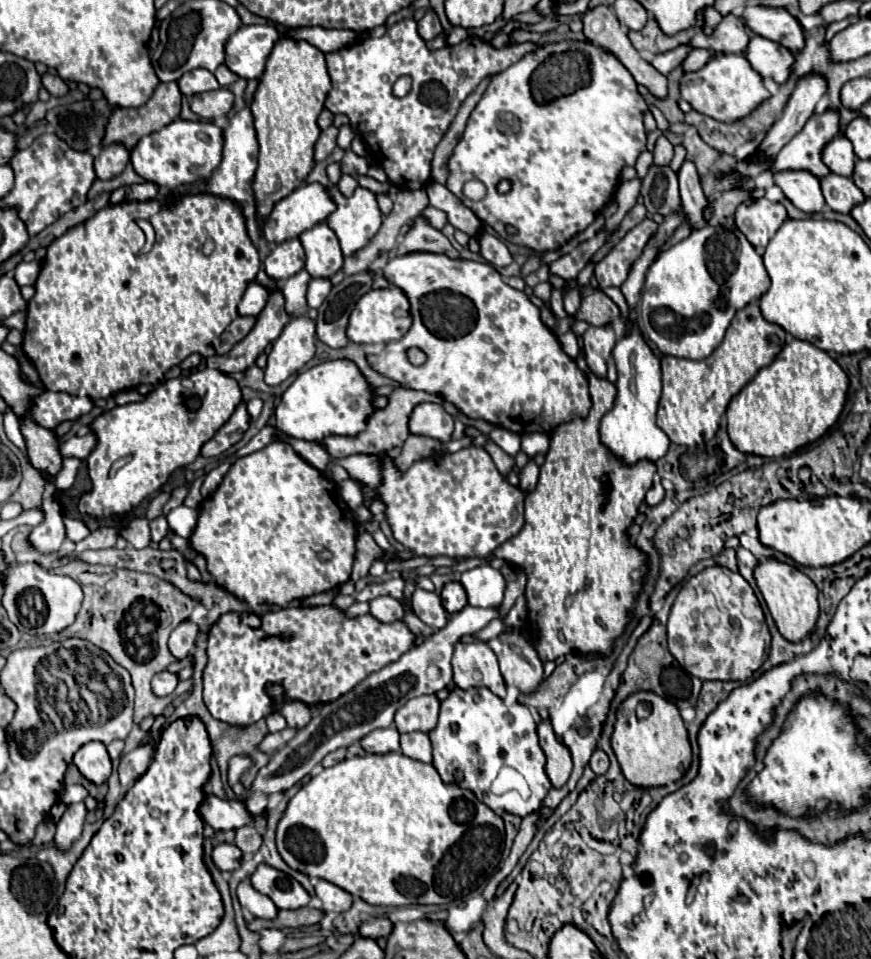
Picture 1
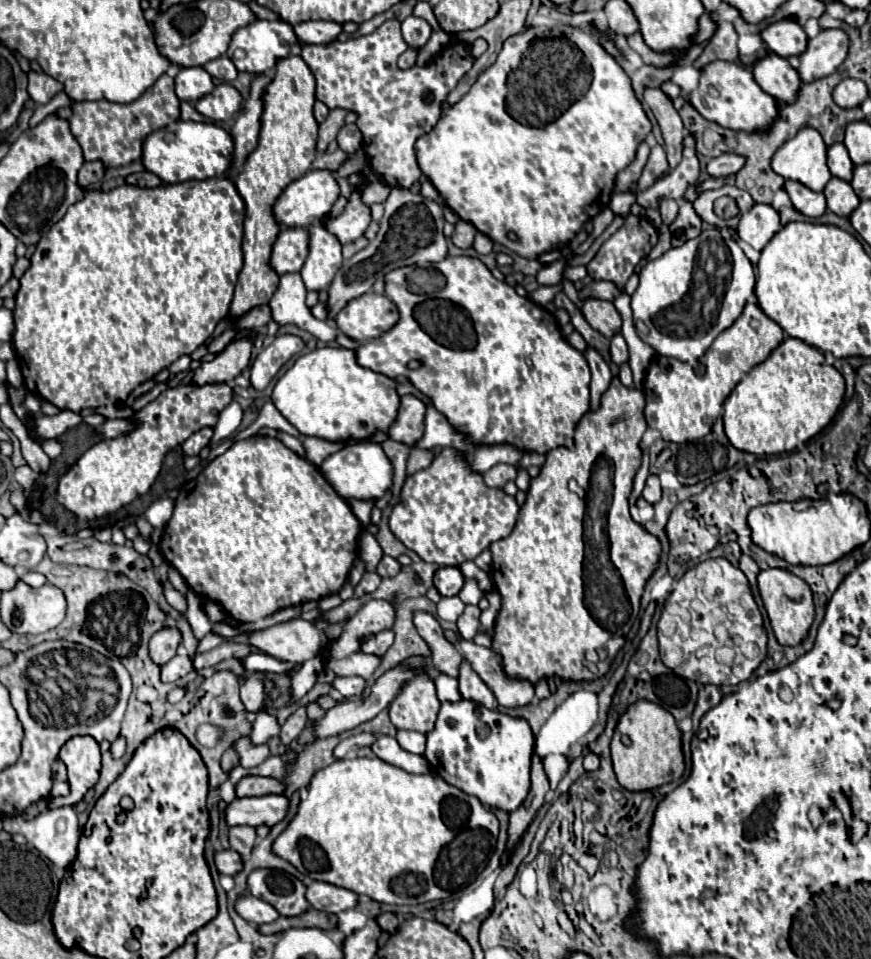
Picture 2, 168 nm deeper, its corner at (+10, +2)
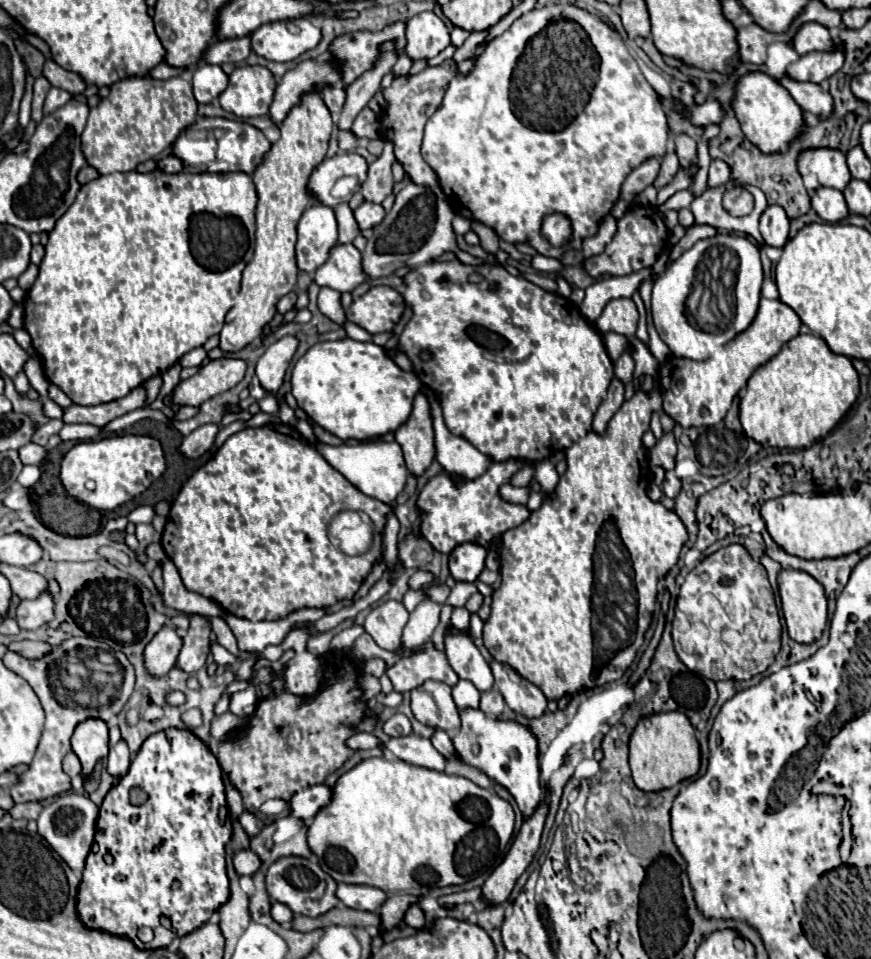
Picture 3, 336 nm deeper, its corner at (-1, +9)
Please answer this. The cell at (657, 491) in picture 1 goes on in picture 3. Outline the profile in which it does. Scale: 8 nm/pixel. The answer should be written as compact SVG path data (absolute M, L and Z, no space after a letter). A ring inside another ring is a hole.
M674 470L666 472L666 476L664 476L664 484L662 484L664 494L666 494L668 498L676 498L678 492L680 492L680 488L682 488L682 482L680 482L680 478L674 474Z

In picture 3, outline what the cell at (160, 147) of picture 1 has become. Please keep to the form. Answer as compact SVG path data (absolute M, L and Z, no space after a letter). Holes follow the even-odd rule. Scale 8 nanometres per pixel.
M198 118L188 126L174 142L174 154L184 162L186 172L246 172L252 174L262 164L264 154L270 150L268 138L246 122L234 122L226 118Z

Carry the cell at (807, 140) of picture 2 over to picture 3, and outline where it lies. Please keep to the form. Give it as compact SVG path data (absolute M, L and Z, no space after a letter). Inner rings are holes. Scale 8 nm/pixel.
M830 148L804 150L798 158L800 174L816 174L820 184L826 188L844 190L852 180L844 152L836 152Z

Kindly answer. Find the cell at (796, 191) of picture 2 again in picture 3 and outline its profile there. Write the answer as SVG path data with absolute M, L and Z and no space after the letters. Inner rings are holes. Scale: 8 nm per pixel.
M820 186L816 190L816 194L812 196L812 208L816 210L816 214L822 220L832 222L832 224L848 218L848 214L850 214L842 192L834 190L834 188L824 188L824 186Z

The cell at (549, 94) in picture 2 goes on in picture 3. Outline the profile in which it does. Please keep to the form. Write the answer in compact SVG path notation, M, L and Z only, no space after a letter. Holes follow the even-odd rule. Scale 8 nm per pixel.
M548 4L548 6L544 6L540 10L532 10L532 12L524 14L524 16L520 16L502 36L498 36L498 38L494 38L494 40L490 40L486 44L484 52L476 58L474 68L466 76L464 74L456 74L450 80L440 108L428 118L428 124L426 124L426 130L424 130L424 142L422 142L422 158L436 172L436 176L440 180L440 186L442 186L446 198L448 198L448 204L452 206L452 210L456 214L460 214L464 218L478 220L478 222L490 226L506 242L512 244L530 243L539 254L560 259L571 246L553 247L542 236L541 225L545 216L552 214L552 212L566 214L572 220L572 228L576 232L576 236L572 240L582 244L584 238L590 238L590 236L594 236L598 232L600 220L612 210L614 202L618 200L620 186L626 180L626 176L636 166L646 162L648 158L662 158L666 154L666 144L668 144L668 122L666 122L666 114L664 114L662 102L660 102L658 94L654 92L654 88L642 76L642 70L640 70L638 62L630 56L630 52L628 52L624 40L620 38L620 34L610 24L606 24L596 14L592 14L592 12L584 10L584 8L579 8L574 6L574 4Z

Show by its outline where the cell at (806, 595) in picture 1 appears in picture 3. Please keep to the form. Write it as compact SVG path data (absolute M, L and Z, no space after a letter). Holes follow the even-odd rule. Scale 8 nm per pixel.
M782 570L778 576L778 586L780 586L782 612L784 612L790 638L800 644L812 644L822 636L822 630L826 628L826 622L828 622L828 606L826 606L826 594L822 584L806 572Z

